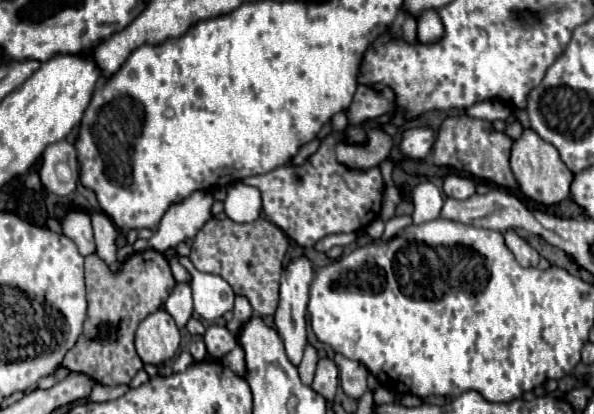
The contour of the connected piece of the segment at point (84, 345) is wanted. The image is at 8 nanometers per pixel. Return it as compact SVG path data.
M147 248L127 258L119 274L111 274L107 264L97 254L91 254L85 258L85 284L89 314L83 334L79 336L75 348L65 354L63 366L91 376L95 382L105 386L129 384L137 370L143 368L143 362L133 346L135 330L147 314L163 306L175 286L169 262L155 250Z

